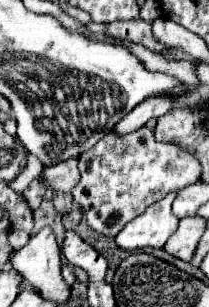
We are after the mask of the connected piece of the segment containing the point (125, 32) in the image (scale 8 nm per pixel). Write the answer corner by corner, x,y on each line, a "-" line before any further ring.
136,16
132,20
110,22
110,24
106,24
104,34
112,36
112,38
118,38
118,40
128,40
128,42
134,42
134,44
142,44
144,48
148,48
150,52
156,52
156,54
162,54
162,52
168,50
166,44
158,42
152,36
152,24
142,20
140,16

